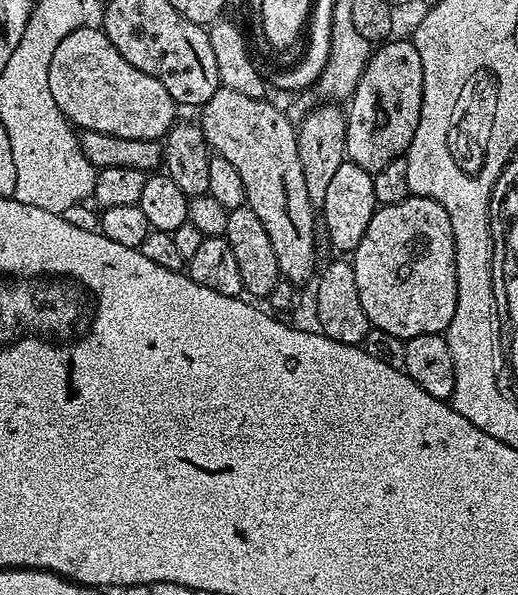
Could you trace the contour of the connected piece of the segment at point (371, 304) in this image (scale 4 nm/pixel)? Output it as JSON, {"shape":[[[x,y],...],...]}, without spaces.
{"shape":[[[409,195],[402,203],[379,206],[350,260],[358,283],[358,299],[362,299],[362,311],[366,311],[371,328],[405,339],[447,330],[458,299],[456,240],[447,211],[434,198]]]}

